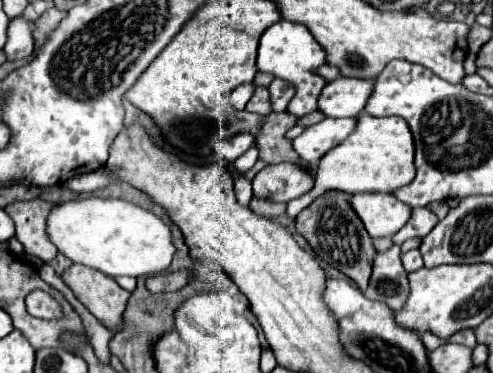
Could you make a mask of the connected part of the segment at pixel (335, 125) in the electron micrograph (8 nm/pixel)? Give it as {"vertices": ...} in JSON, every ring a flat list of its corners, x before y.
{"vertices":[[322,119,316,125,306,127,294,141,292,147,298,153,298,157,310,165,316,165,320,157,330,151,334,145,342,143,346,135,354,129,356,119]]}

